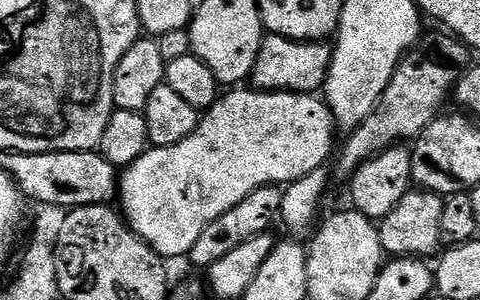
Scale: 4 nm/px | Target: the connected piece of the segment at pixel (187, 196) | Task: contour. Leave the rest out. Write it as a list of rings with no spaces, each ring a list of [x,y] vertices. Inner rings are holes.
[[[234,88],[229,92],[223,93],[218,101],[205,111],[198,119],[198,127],[192,132],[192,136],[188,136],[188,140],[180,140],[180,144],[172,144],[171,146],[156,146],[147,149],[145,154],[141,154],[132,165],[125,167],[120,174],[120,202],[122,198],[122,206],[120,205],[120,214],[127,226],[131,230],[137,232],[147,244],[152,247],[163,259],[170,258],[185,259],[190,253],[192,244],[196,244],[196,240],[200,240],[200,232],[204,232],[204,228],[208,228],[208,224],[212,224],[212,220],[216,220],[220,216],[224,216],[224,212],[228,212],[232,208],[236,208],[236,204],[240,204],[240,200],[244,200],[252,192],[256,192],[256,188],[261,186],[277,186],[289,184],[300,180],[304,176],[308,176],[308,172],[316,172],[321,169],[330,156],[335,153],[336,142],[334,146],[334,134],[336,135],[336,127],[334,117],[329,106],[317,93],[313,94],[293,94],[287,90],[255,90],[253,88]]]

